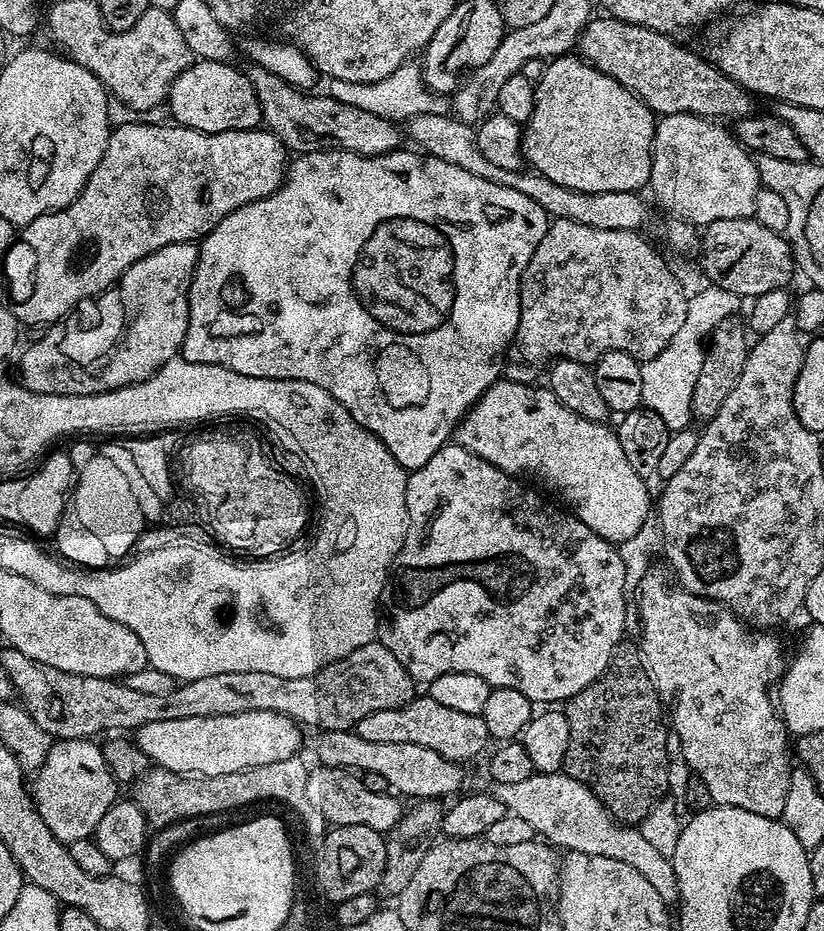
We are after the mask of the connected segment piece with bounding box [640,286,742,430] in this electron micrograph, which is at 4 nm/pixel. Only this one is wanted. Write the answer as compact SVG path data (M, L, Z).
M704 286L701 292L688 296L686 318L674 338L654 358L643 361L642 370L642 405L654 410L662 422L666 422L669 430L689 427L693 423L692 399L694 398L694 382L698 382L698 373L702 371L704 350L708 337L722 322L733 319L737 315L736 307L742 304L741 297L730 294L730 290Z

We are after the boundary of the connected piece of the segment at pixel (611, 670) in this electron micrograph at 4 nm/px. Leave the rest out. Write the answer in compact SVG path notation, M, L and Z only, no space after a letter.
M635 651L612 657L612 662L595 682L574 694L563 705L562 711L570 726L570 742L566 750L563 771L587 786L615 820L629 826L639 825L668 791L666 738L669 729L660 717L660 700L657 689L648 678L643 663Z

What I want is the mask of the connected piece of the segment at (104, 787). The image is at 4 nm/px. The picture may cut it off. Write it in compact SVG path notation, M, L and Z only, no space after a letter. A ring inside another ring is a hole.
M95 739L58 740L46 754L42 766L30 780L32 800L36 804L38 814L46 826L50 826L50 834L58 838L64 845L70 845L79 840L87 840L93 835L102 820L102 814L110 810L110 806L118 799L118 785L106 766L103 747Z

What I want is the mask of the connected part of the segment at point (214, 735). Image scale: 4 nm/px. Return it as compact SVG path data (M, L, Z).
M246 710L242 714L222 714L210 718L178 718L174 722L146 722L146 726L135 729L134 742L157 768L165 768L171 772L183 772L190 776L217 776L218 774L234 774L234 770L242 770L250 766L267 766L269 762L282 762L286 758L297 755L300 748L301 725L291 720L286 714L274 714L274 710Z

